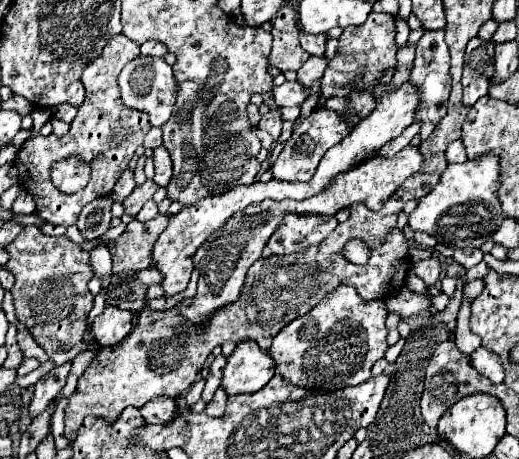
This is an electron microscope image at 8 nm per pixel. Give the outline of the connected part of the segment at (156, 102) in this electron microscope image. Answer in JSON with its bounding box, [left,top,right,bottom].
[118,57,176,127]

